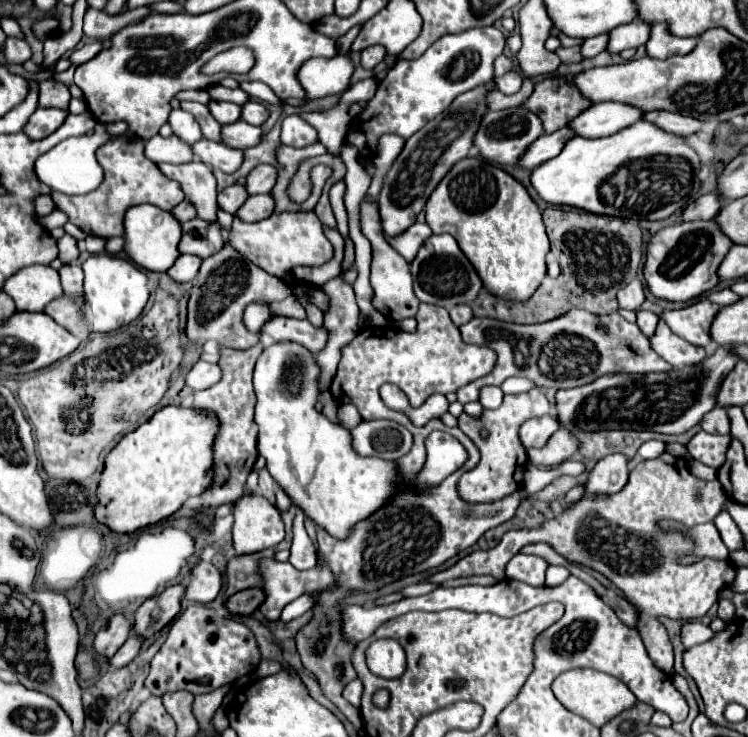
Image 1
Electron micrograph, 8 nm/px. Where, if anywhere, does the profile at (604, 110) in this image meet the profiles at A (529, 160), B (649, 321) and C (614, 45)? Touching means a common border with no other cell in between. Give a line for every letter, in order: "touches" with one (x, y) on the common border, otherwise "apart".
A: touches (572, 129)
B: apart
C: apart

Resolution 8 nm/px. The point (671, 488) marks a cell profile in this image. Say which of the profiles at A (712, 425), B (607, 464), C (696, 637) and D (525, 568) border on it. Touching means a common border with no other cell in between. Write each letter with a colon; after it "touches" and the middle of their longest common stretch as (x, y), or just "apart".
A: apart
B: touches (616, 491)
C: touches (692, 619)
D: touches (507, 564)

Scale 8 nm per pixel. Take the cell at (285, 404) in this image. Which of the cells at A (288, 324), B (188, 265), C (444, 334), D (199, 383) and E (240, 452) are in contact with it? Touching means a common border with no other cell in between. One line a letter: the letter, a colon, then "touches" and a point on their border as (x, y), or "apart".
A: touches (298, 343)
B: apart
C: touches (399, 470)
D: apart
E: touches (256, 402)

